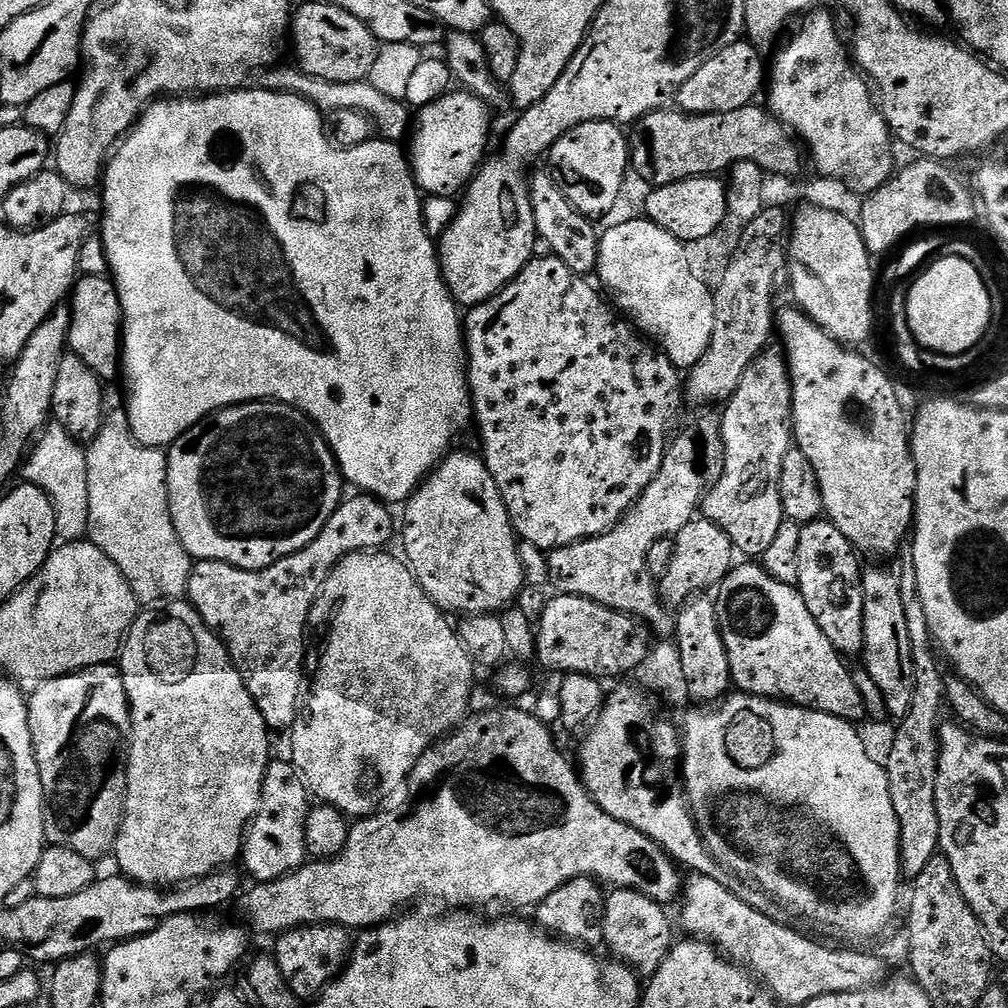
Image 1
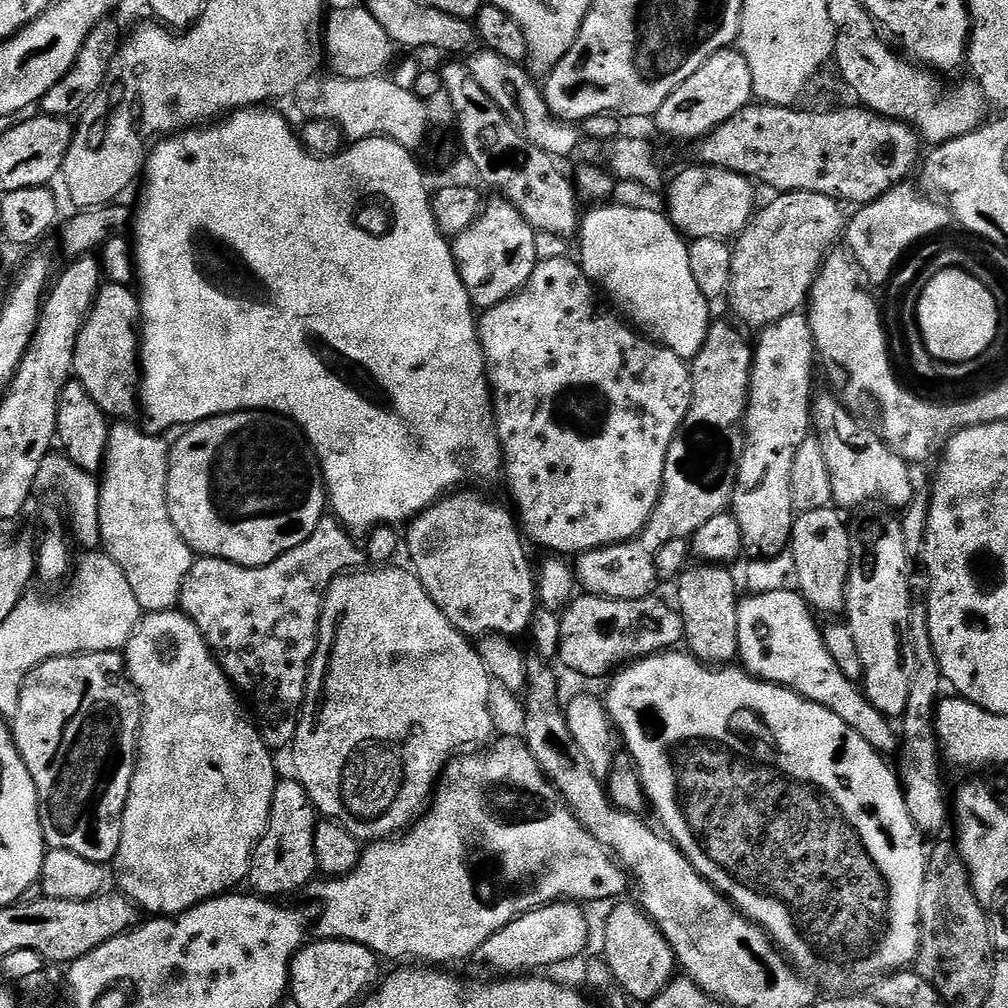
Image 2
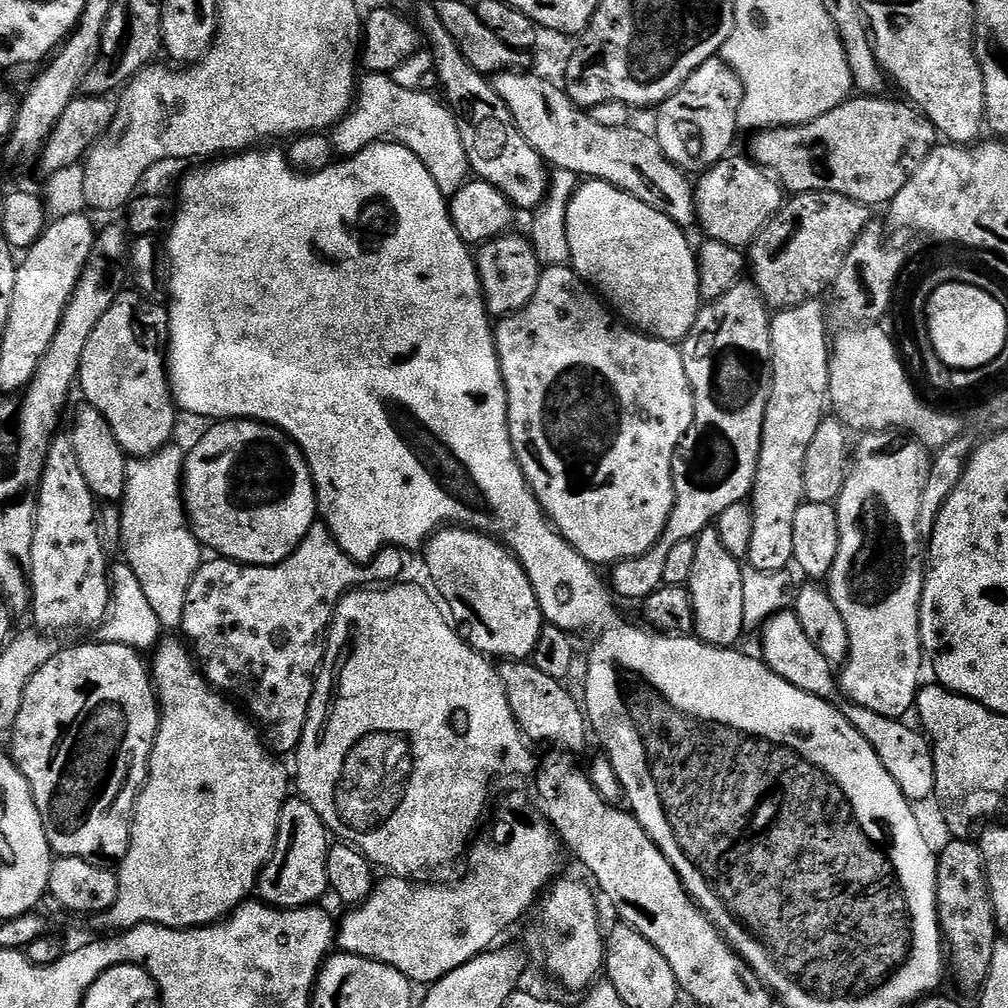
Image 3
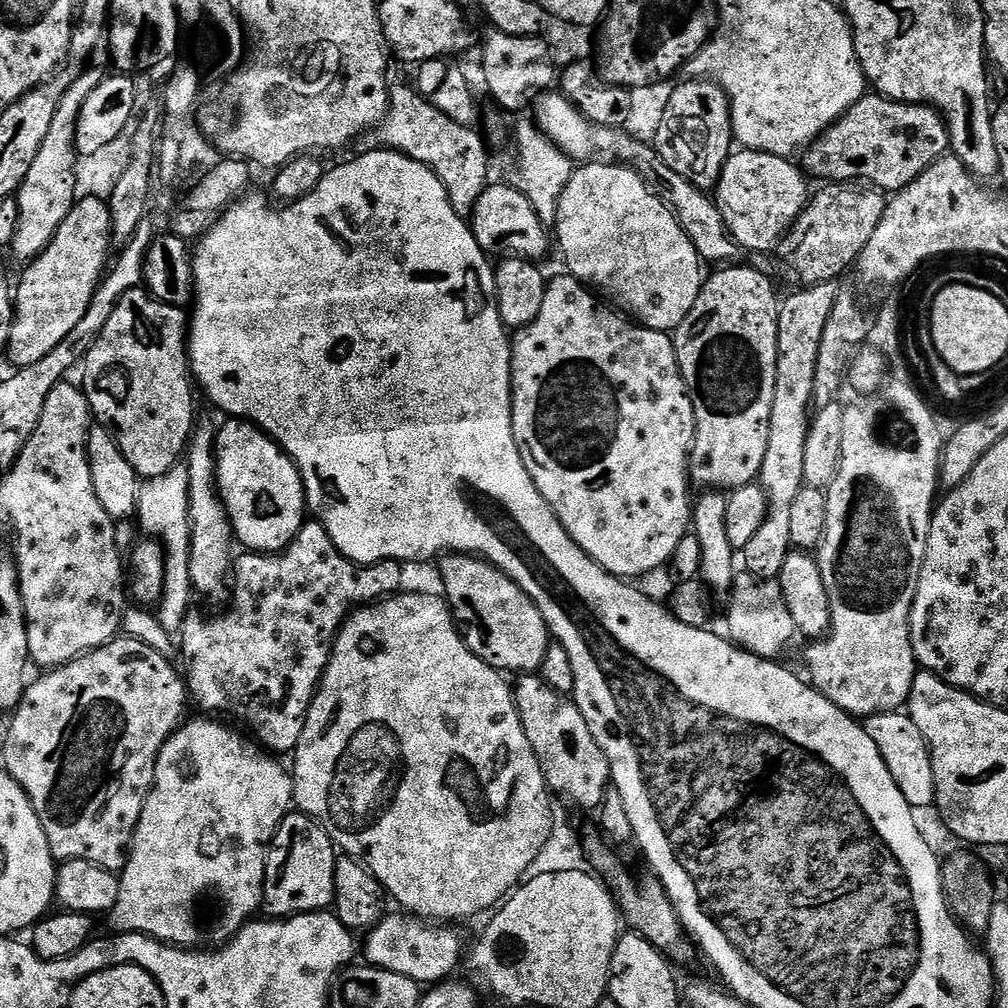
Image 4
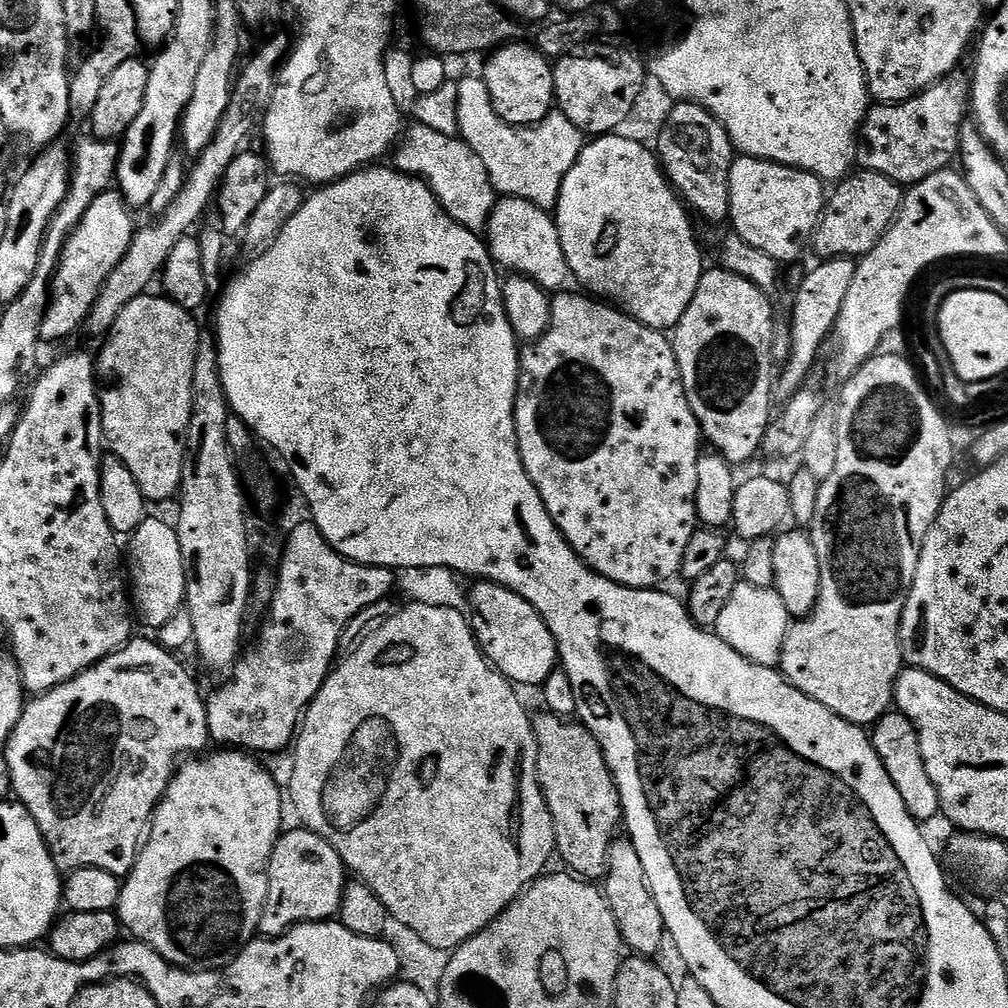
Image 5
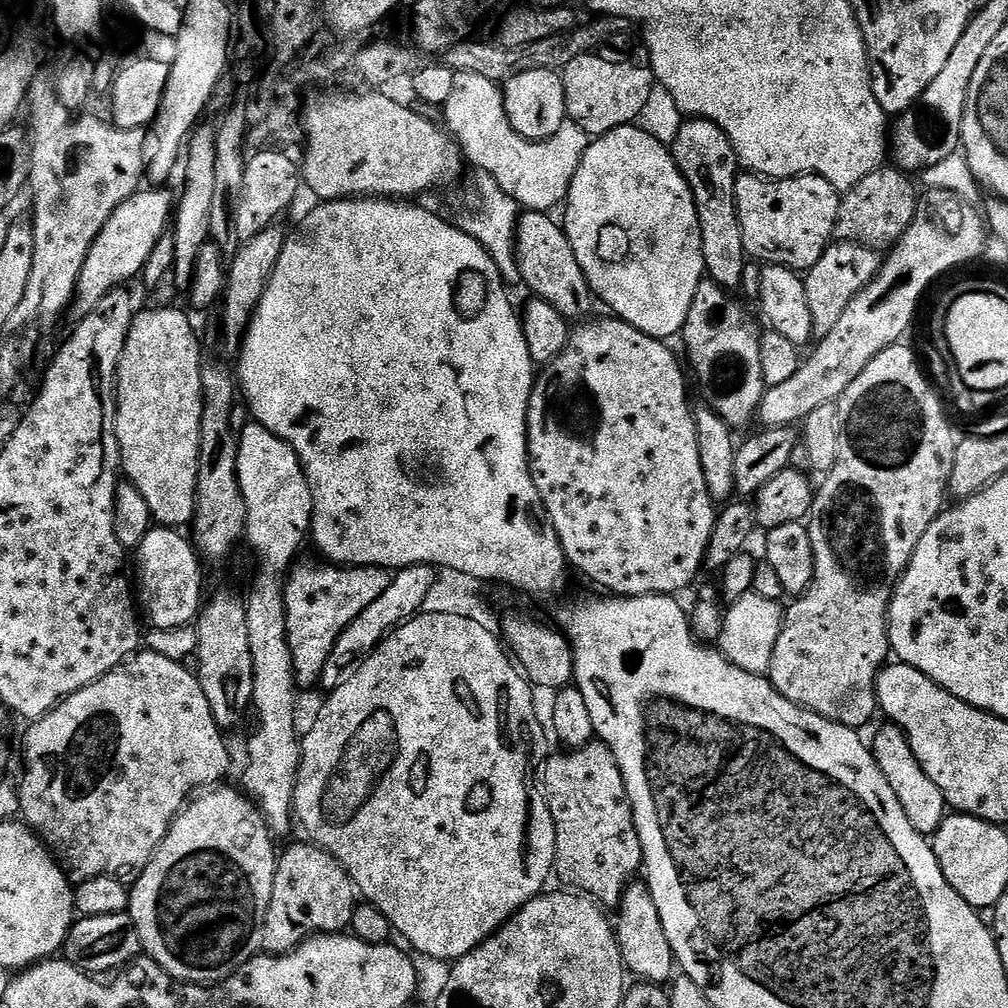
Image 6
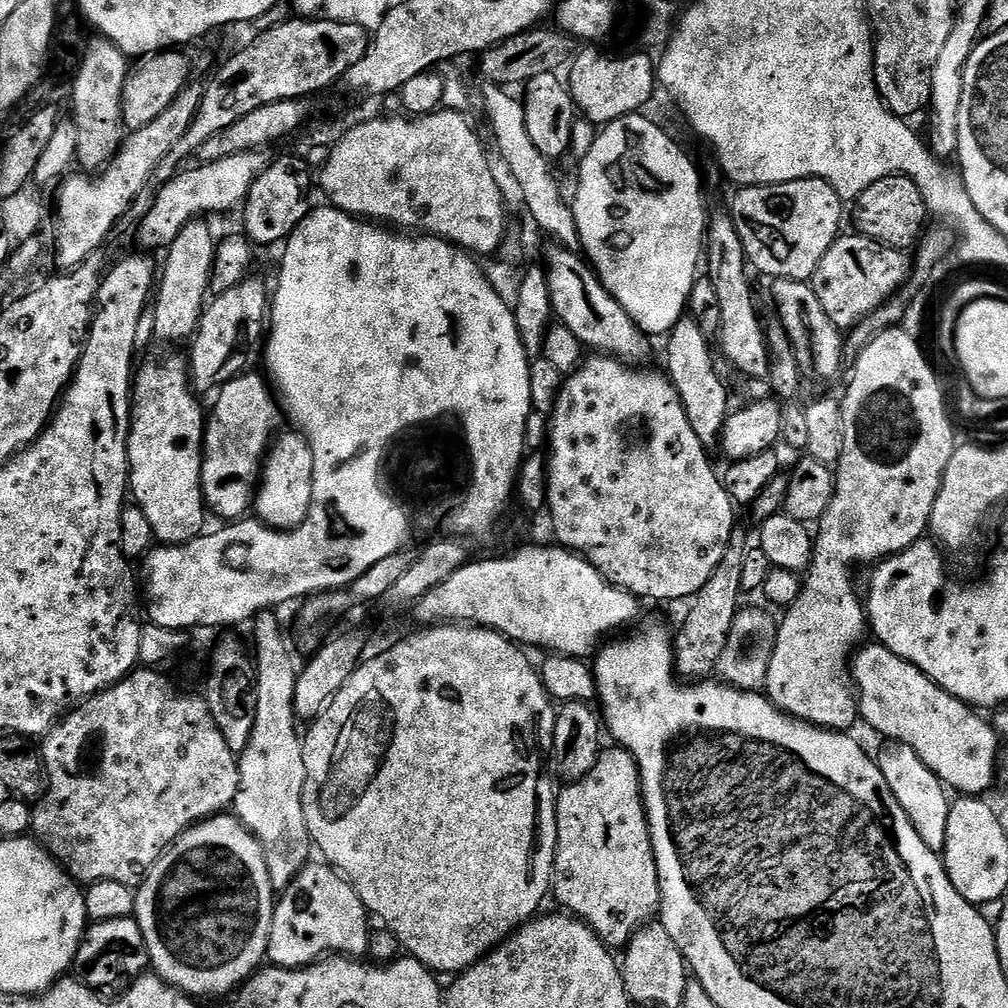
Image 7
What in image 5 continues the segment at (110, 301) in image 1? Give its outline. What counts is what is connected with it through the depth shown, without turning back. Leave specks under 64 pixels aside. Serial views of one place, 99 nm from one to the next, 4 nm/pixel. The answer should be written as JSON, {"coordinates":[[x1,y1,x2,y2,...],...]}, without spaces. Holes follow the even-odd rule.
{"coordinates":[[145,294,134,298,132,302,123,307,122,312,118,315,117,321,109,329,106,339,103,341,104,349,101,350,100,356,95,357,96,362,96,383,100,394,100,409,102,410,102,426,104,427,104,439,111,455,117,456,122,462,126,462,126,467,130,469,130,474,134,474,134,479,138,481,138,486,142,486,144,499,149,502,155,500,168,500,177,495,182,482,184,473,184,461,186,459,186,445,188,443,188,427,192,417,192,403,194,402,194,358,198,350,198,342,202,331,201,325,196,325,197,317,188,312,182,306,178,306,174,301,168,299,163,294]]}

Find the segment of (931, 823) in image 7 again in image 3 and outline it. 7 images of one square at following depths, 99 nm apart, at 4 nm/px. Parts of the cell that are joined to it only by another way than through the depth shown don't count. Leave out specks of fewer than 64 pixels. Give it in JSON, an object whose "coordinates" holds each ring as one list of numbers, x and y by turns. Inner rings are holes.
{"coordinates":[[851,702,845,705,842,711,850,722,850,726,854,726,854,730,858,730,858,734,862,734,866,742,870,742,874,754,878,754,878,762,886,766,890,778,898,782,898,790,902,790,906,799,911,802,933,796,936,791,936,771,932,745,928,737,917,731,915,727,912,729,910,725,904,724,908,722,903,719,874,714,874,710,866,710]]}

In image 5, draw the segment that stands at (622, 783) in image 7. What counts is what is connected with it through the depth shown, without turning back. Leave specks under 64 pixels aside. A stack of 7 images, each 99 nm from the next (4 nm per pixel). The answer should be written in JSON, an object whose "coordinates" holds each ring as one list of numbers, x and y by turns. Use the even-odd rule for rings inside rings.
{"coordinates":[[579,722,573,724,573,728,565,730,564,741,549,742,548,756,537,755,536,777,554,822,554,838,559,859,564,859,564,864,568,867,565,869,569,873,589,882,596,882,608,871,608,851,612,841,621,831,624,810,620,807,620,792,616,788,616,779,608,769,608,763,602,754,599,742,592,737,591,732,583,724]]}

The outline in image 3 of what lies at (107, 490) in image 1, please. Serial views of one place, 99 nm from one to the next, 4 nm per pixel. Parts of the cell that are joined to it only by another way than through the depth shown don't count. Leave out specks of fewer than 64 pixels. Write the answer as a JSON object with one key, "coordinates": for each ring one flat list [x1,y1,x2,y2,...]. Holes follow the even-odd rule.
{"coordinates":[[169,442,153,456,127,461,124,497,119,501,121,520,120,547,126,563,138,574,161,629,180,628,182,610,186,606,186,590,202,563,202,545,192,532,184,511,182,479,186,452,176,442]]}

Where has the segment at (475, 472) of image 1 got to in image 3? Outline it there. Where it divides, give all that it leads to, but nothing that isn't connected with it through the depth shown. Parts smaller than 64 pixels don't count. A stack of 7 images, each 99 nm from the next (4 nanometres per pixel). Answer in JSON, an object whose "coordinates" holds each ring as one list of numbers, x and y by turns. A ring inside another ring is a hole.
{"coordinates":[[444,526,433,532,423,545,423,552,428,576,432,579,431,587,446,605,455,627,471,648,488,658,500,656,504,660,528,660,538,646,538,634,542,634,546,621,534,594,534,586,513,552,496,537,463,526]]}

